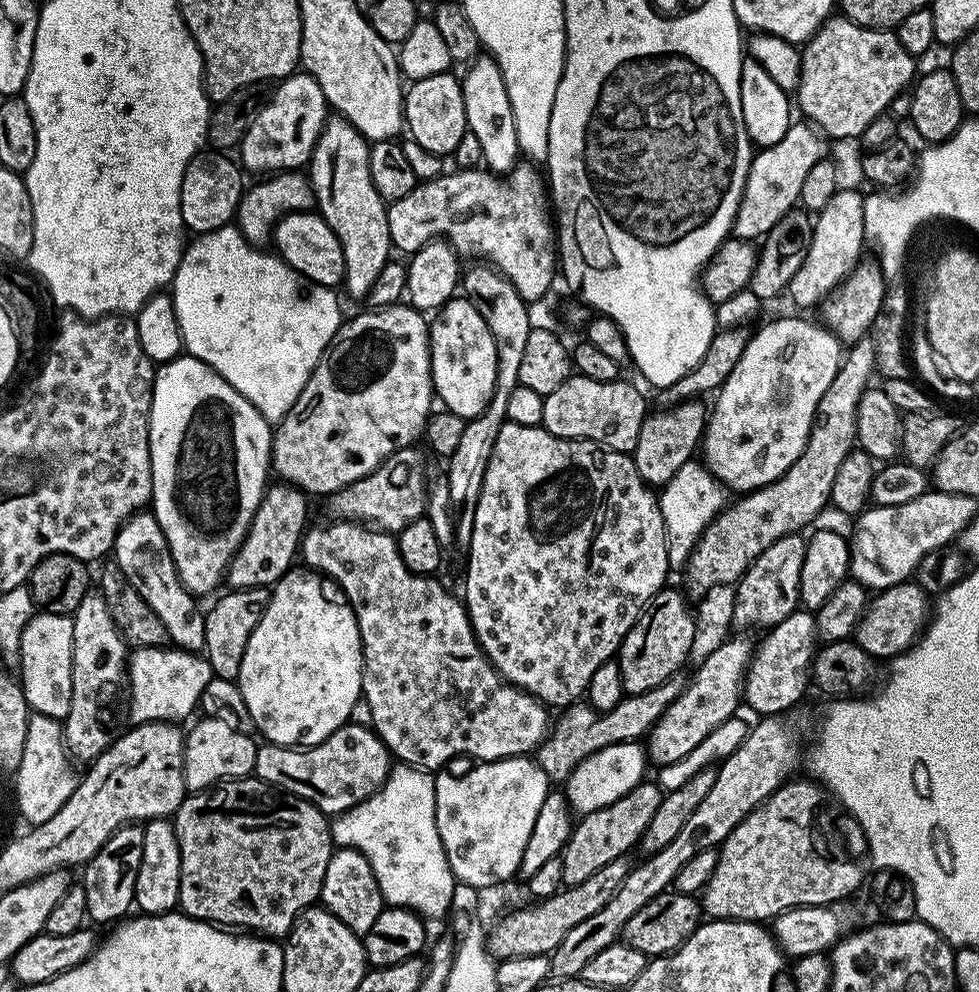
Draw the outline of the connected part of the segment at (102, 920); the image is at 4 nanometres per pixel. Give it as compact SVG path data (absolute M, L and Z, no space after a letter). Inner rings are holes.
M139 823L126 824L107 840L92 860L83 865L82 883L86 890L89 921L97 920L100 924L111 925L125 919L133 911L138 866L142 866L143 833L143 827Z

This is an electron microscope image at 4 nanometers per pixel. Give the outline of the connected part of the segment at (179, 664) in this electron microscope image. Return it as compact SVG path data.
M161 646L158 648L137 648L135 651L129 655L128 663L126 665L126 676L130 681L130 692L132 688L132 720L133 725L144 724L144 723L158 723L160 721L171 721L171 722L181 722L193 711L197 711L202 694L208 690L208 684L212 679L212 667L208 664L207 659L203 655L194 652L185 652L175 646Z

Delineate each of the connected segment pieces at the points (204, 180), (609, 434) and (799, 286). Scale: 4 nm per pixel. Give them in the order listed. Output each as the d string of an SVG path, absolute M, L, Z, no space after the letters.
M202 150L186 166L186 174L182 174L180 209L182 222L189 233L218 230L233 223L240 200L246 191L246 183L240 177L241 165L228 156L231 155L220 150Z
M579 374L569 376L558 390L554 390L554 394L544 397L542 427L564 440L592 440L614 452L632 453L642 430L646 407L643 394L626 380L594 382L594 378Z
M838 190L834 198L821 212L815 213L812 226L812 241L798 274L790 278L787 299L792 299L800 308L812 308L824 303L845 278L856 269L862 259L866 237L864 234L864 196L856 192Z

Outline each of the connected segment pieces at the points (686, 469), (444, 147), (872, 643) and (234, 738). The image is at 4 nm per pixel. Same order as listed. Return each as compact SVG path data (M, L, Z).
M693 458L670 478L670 482L662 485L658 492L662 522L666 526L666 542L668 543L668 567L683 569L688 563L688 557L696 549L700 535L712 525L713 518L724 511L726 507L726 489L699 459Z
M443 72L430 78L411 81L404 94L404 122L406 132L411 139L422 146L422 150L430 150L430 154L441 158L451 157L458 146L462 134L468 131L464 95L460 89L461 81L452 74Z
M905 582L888 588L884 591L877 591L868 601L868 606L864 610L859 622L856 623L854 639L866 654L875 656L877 661L888 662L892 657L900 656L907 648L912 647L920 639L928 621L930 619L930 596L929 593L921 590L920 585L915 582Z
M215 714L200 719L204 720L198 721L192 729L187 729L184 737L184 776L185 786L189 793L202 792L204 789L229 778L243 778L249 775L256 767L256 749L258 744L257 741L251 740L253 737L249 733L230 730L230 726L226 726L226 722L219 720Z

